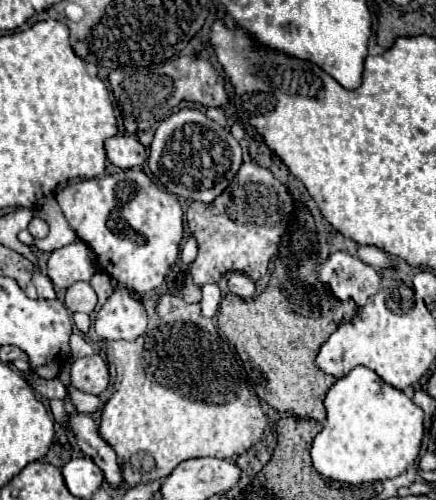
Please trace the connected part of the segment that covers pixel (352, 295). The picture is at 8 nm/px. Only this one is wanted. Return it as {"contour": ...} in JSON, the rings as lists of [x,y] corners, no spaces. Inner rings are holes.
{"contour":[[[345,251],[333,253],[319,265],[319,279],[337,299],[353,299],[359,307],[381,289],[377,271]]]}

